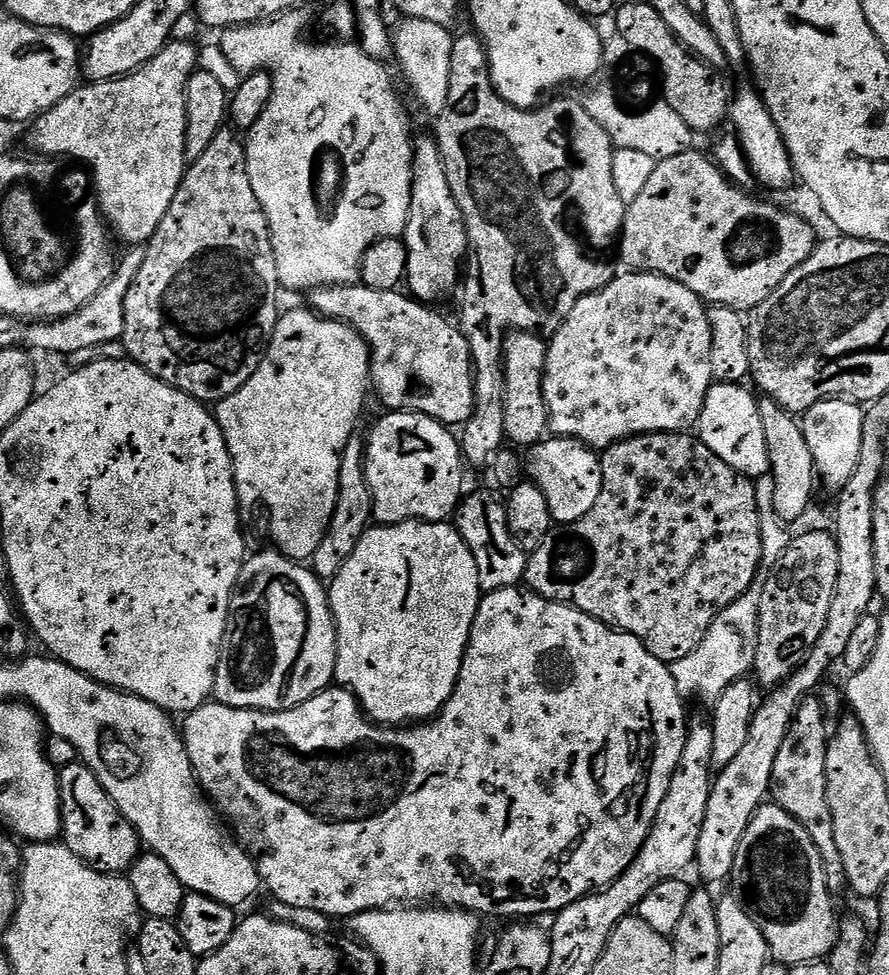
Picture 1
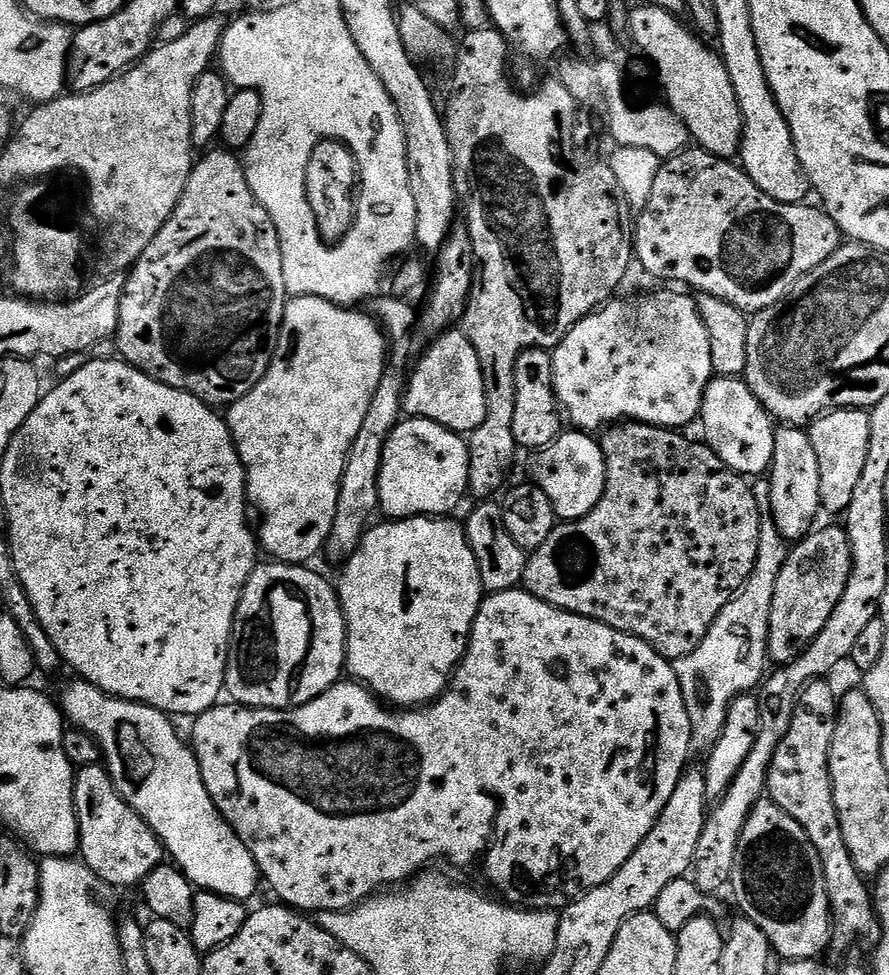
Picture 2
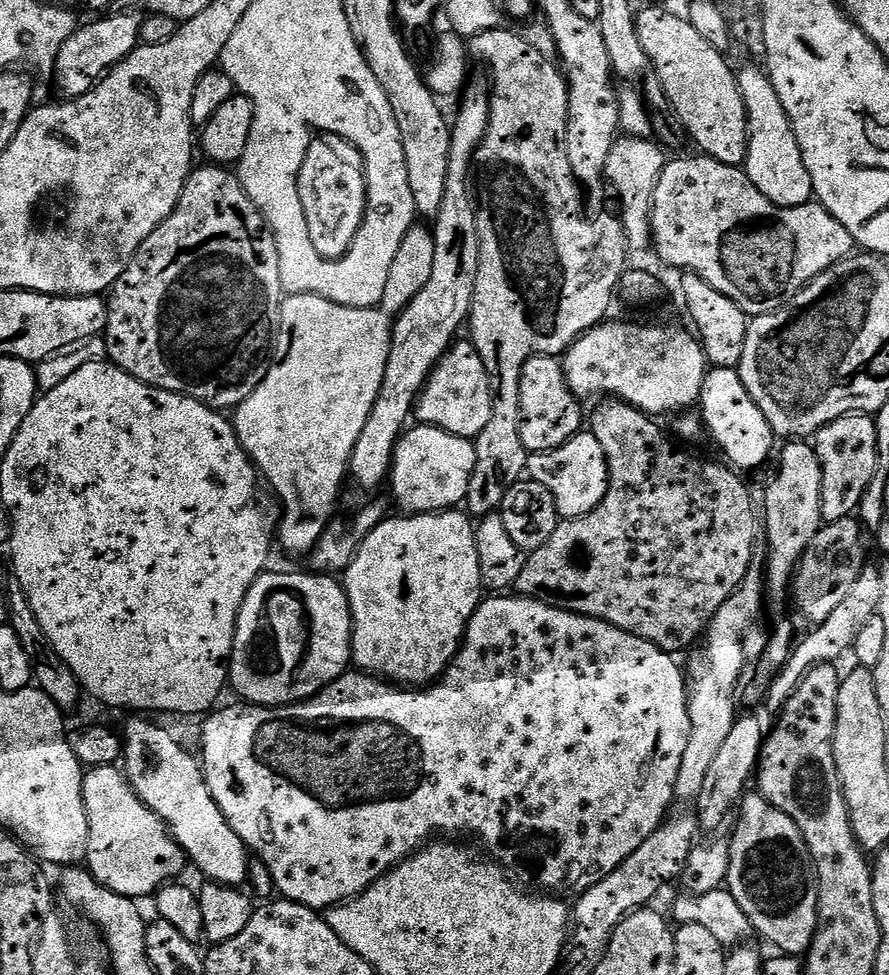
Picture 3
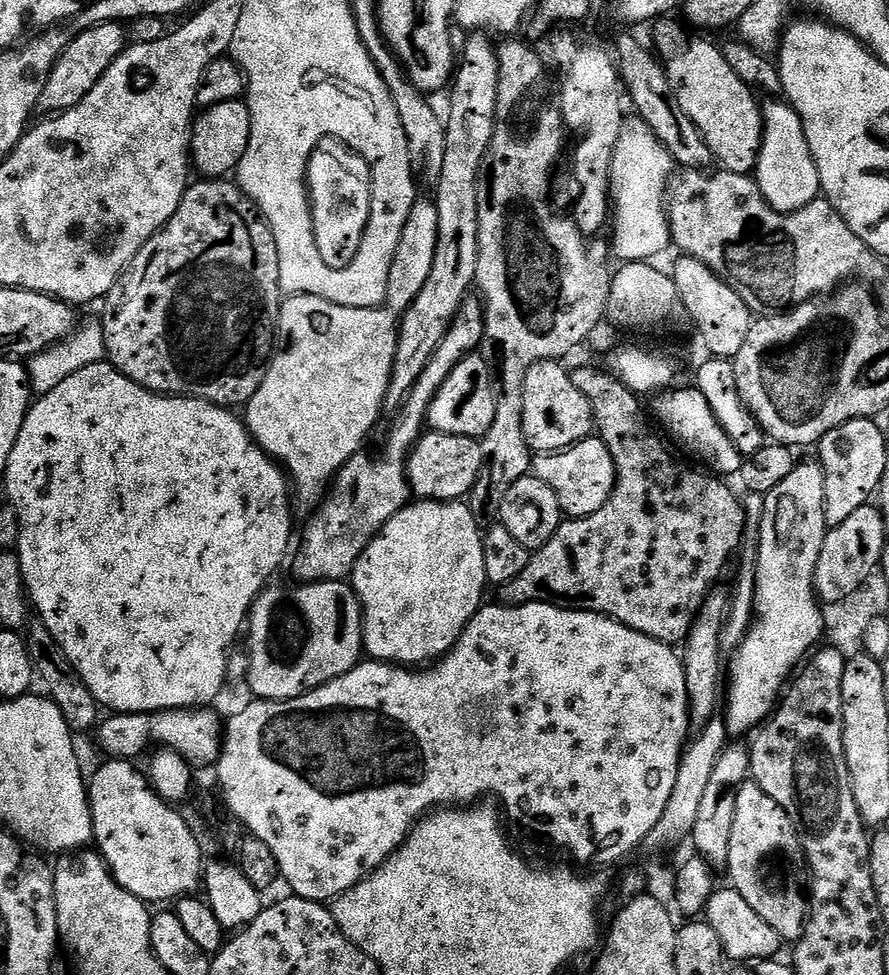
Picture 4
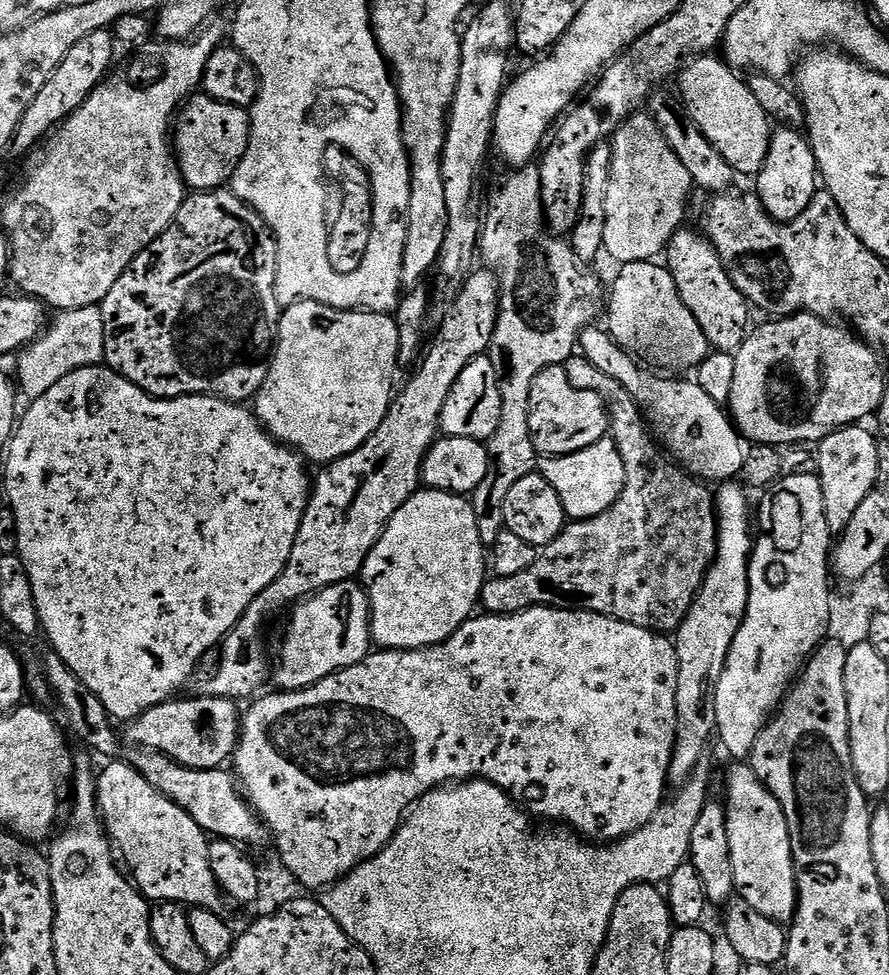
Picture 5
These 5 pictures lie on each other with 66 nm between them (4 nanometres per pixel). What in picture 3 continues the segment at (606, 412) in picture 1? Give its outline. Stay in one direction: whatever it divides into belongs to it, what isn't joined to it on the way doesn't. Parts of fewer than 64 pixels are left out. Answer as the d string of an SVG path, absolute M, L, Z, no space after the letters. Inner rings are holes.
M611 320L584 332L563 353L564 377L574 395L584 402L591 396L624 400L653 418L660 418L663 412L680 414L691 409L688 407L699 401L704 373L710 367L699 339L687 327L679 328L676 324L631 324L628 320Z

